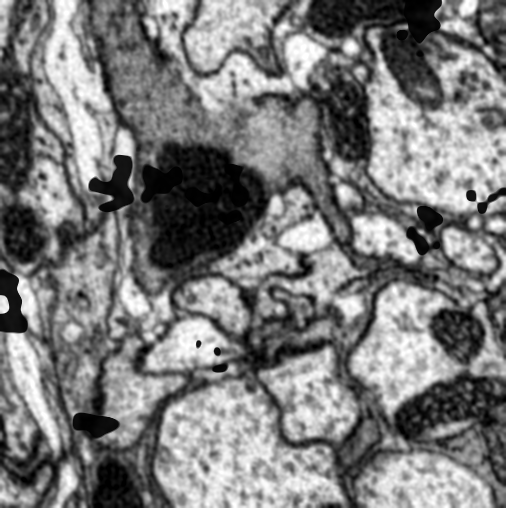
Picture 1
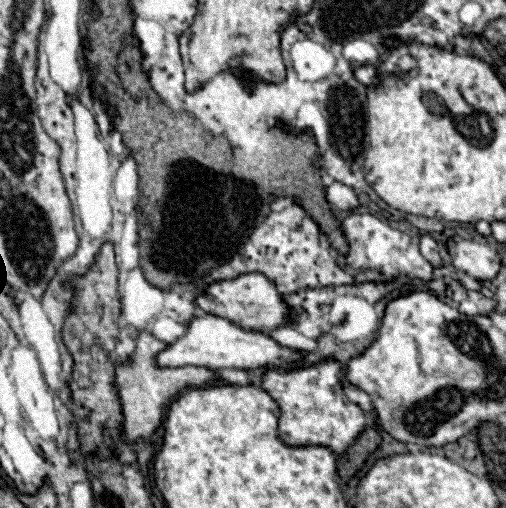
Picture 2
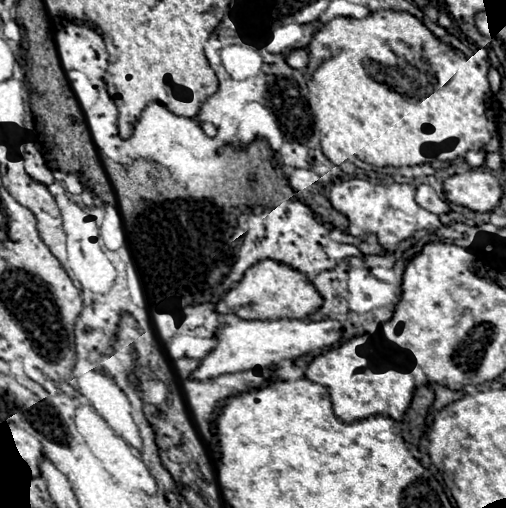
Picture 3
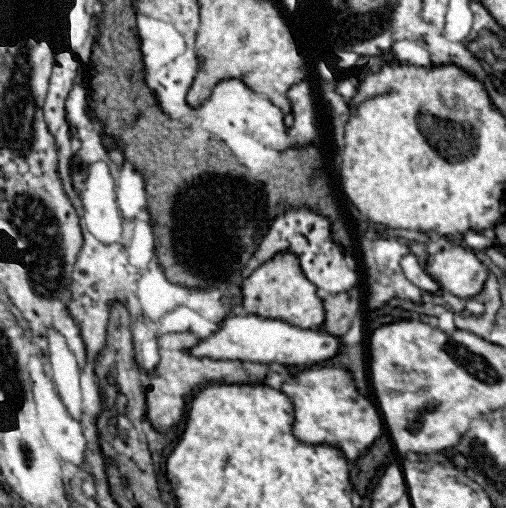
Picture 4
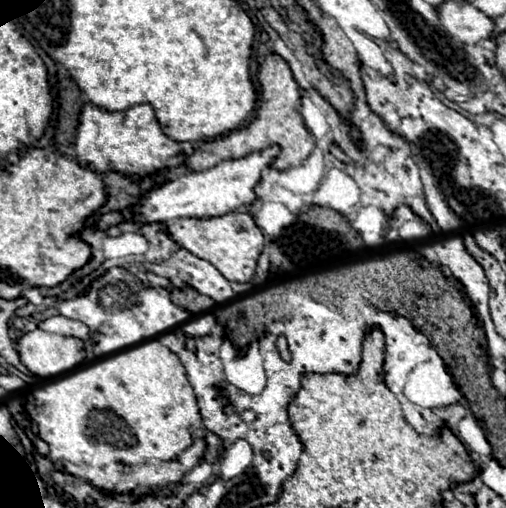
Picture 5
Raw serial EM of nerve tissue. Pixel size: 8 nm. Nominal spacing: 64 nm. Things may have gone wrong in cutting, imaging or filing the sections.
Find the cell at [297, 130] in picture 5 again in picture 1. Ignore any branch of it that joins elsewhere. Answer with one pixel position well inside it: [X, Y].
[130, 399]

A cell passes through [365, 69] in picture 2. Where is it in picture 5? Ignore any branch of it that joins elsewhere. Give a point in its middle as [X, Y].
[211, 452]

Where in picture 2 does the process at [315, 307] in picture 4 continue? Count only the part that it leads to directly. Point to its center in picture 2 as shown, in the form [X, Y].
[252, 300]

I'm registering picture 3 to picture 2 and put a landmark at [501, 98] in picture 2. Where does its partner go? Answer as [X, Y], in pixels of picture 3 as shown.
[432, 40]

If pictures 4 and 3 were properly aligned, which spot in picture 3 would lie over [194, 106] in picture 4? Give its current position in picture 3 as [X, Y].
[126, 145]

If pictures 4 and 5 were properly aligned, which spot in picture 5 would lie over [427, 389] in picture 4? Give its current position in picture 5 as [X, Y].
[30, 229]

